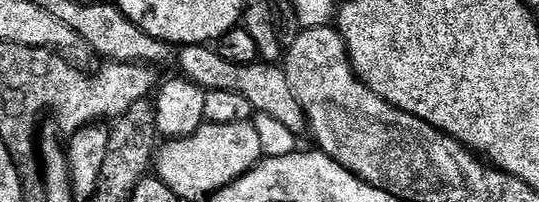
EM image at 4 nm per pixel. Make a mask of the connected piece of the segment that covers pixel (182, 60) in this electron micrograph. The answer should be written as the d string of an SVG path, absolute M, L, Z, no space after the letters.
M185 45L178 51L181 51L177 55L177 63L181 66L180 74L195 85L205 88L206 91L227 89L227 93L239 93L242 97L247 97L247 101L251 101L256 114L280 121L299 137L308 132L309 123L305 119L303 105L295 101L295 93L291 93L291 85L287 85L284 66L264 61L251 65L231 65L231 61L223 61L223 57L219 57L216 50L209 45Z

